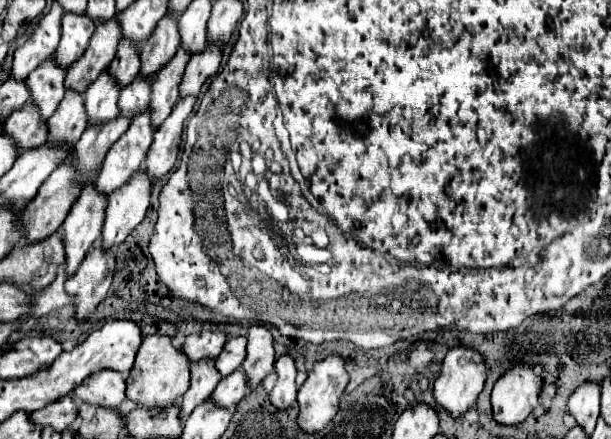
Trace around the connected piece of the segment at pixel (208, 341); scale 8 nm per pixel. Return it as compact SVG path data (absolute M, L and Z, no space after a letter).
M204 330L204 332L198 332L198 334L190 334L186 338L186 342L182 344L182 350L186 350L186 354L192 362L198 362L198 358L206 358L206 356L218 358L226 340L228 340L228 336L220 330L216 330L216 332Z

